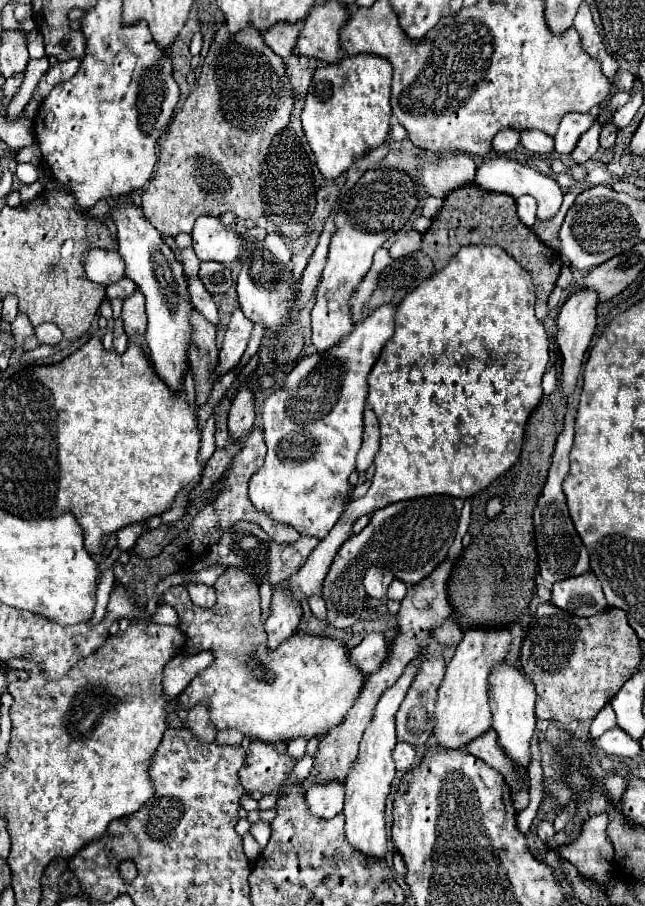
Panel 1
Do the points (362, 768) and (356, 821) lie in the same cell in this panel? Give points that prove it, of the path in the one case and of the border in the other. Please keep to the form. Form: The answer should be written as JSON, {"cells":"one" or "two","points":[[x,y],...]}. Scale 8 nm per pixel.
{"cells":"one","points":[[362,795]]}

